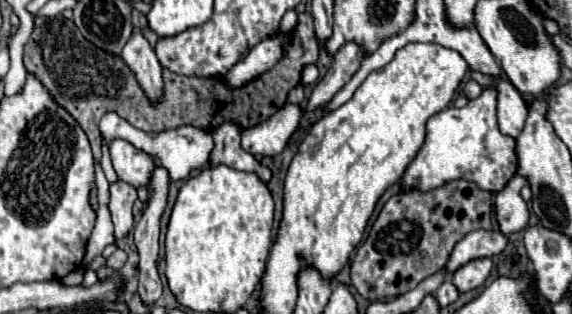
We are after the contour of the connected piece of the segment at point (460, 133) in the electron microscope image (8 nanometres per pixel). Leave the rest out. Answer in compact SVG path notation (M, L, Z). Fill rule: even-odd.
M483 88L483 94L469 100L465 108L447 108L429 118L425 144L401 178L401 192L427 192L453 180L471 180L487 192L501 192L505 188L517 172L517 154L515 138L501 134L497 128L495 96L495 88Z

